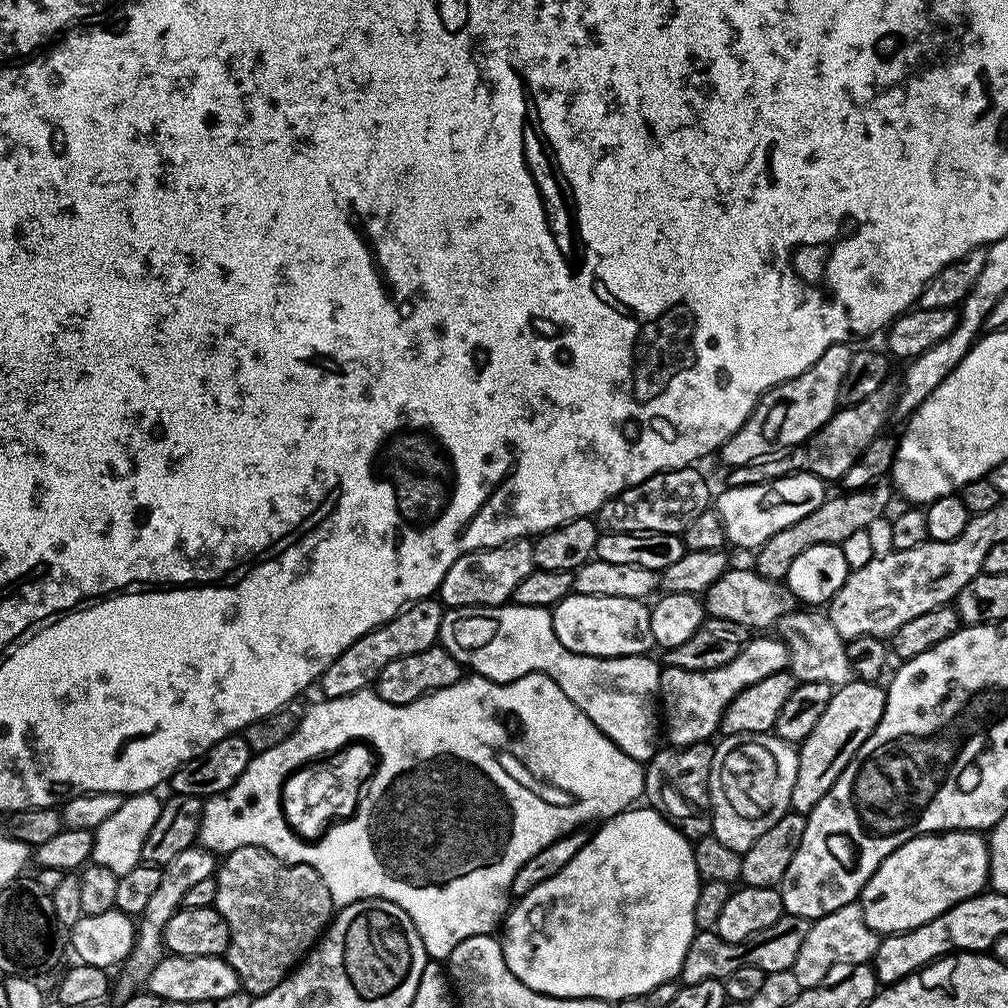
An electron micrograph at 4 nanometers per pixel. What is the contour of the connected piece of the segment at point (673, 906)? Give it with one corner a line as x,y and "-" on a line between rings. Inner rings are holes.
633,806
627,812
619,812
616,816
603,821
597,828
600,829
585,839
582,850
578,850
578,854
574,854
574,858
570,858
570,862
566,862
566,866
558,870
558,874
546,878
538,886
534,886
534,890
519,897
511,905
502,924
506,966
510,966
514,978
547,996
561,996
567,1000
594,998
615,1002
638,994
646,994
646,990
654,990
654,986
675,981
679,977
680,967
686,958
686,950
690,950
690,942
698,931
694,922
694,906
698,902
702,881
694,862
693,845
688,837
683,836
674,825
663,820
654,809
647,806

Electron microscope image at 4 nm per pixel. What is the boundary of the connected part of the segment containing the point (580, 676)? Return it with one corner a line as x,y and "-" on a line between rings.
511,602
498,604
494,608
482,606
462,606
447,609
442,618
442,630
438,641
439,647
445,648
456,661
475,675
485,676
499,684
509,684
511,680
522,678
531,672
546,674
558,686
562,686
562,694
594,722
630,758
647,762
658,750
656,731
662,728
662,720
658,715
658,697
660,695
661,665
651,659
651,655
642,656
587,656
566,650
562,642
558,642
558,634
554,634
552,614
547,608
538,606
518,606

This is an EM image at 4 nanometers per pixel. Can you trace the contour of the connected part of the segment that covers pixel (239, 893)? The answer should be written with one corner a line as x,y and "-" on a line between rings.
242,846
227,853
219,861
214,879
214,907
222,914
222,918
226,918
226,926
230,930
226,953
228,965
238,974
243,991
248,991
249,997
264,996
274,990
274,986
281,984
289,972
316,947
332,923
334,905
330,890
326,890
326,882
322,882
322,878
309,864
288,864
258,846

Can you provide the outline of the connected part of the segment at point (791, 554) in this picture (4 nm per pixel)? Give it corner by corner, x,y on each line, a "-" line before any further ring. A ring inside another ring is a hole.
877,482
870,488
863,488
857,492
841,491
839,495
829,495
822,502
822,506
818,506
818,510
810,510
806,518
798,518
794,526
786,526
786,530
778,530
778,534
771,536
755,553
756,572
762,574
762,578
783,581
790,566
794,566
794,558
798,558
802,550
819,544
844,544
846,538
850,538
850,534
858,534
858,530
863,528
868,529
874,518
889,511
888,503
891,502
892,496
894,497
894,488
891,483

